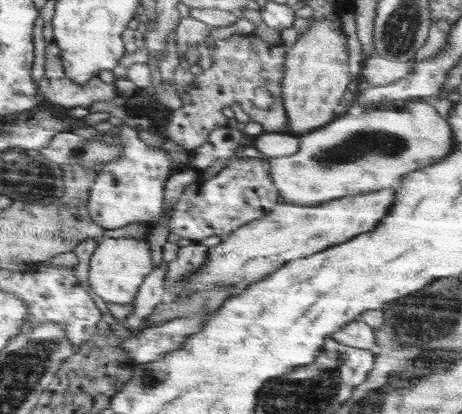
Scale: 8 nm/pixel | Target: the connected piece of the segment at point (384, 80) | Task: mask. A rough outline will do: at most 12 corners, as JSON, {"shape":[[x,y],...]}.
{"shape":[[375,55],[363,61],[360,78],[387,86],[413,72],[414,61]]}

